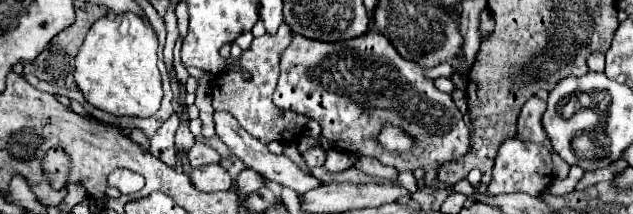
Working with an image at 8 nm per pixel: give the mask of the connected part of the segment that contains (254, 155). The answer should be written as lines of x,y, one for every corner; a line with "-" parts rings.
214,114
214,124
216,124
216,134
220,136
220,140
222,140
248,168
252,168
252,170
264,174
264,178
274,180
274,182
278,182
278,184
282,184
282,186
288,186
288,188
296,190
298,194
302,194
302,192
306,192
306,190
312,190
312,188
316,188
316,186
322,184
322,182
320,182
318,178
314,178
312,174
306,174
306,172
304,172
296,162
292,162
288,156
284,156
284,154
282,154
282,156
276,156
276,154
268,152
268,148
266,148
262,142
250,138
250,134
246,134
246,130
242,130
242,126
238,126
238,122
234,122
234,118
230,118
230,114

